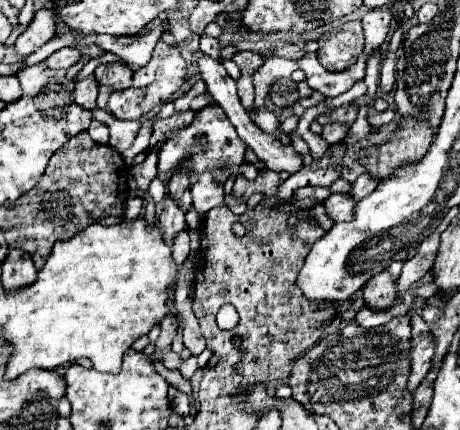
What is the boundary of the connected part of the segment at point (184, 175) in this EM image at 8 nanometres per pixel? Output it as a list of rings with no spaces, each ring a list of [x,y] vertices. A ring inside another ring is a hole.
[[[175,170],[169,180],[169,194],[179,200],[181,208],[187,212],[191,208],[191,180],[189,172],[185,170]]]

